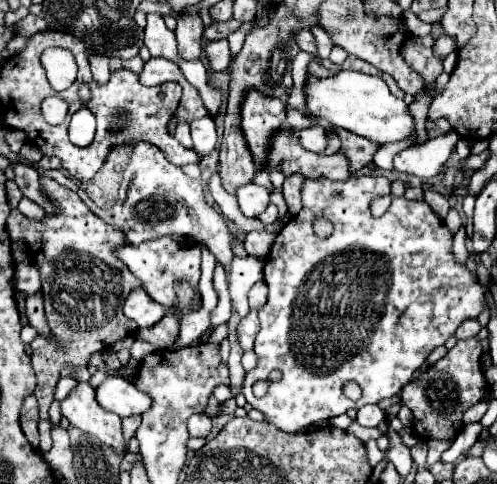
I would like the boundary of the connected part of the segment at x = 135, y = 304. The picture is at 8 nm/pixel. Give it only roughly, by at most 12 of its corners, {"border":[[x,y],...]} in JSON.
{"border":[[143,289],[131,291],[123,313],[139,329],[149,329],[167,309]]}

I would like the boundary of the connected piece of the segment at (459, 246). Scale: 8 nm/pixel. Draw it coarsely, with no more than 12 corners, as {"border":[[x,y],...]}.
{"border":[[465,225],[455,233],[453,251],[461,263],[467,261]]}

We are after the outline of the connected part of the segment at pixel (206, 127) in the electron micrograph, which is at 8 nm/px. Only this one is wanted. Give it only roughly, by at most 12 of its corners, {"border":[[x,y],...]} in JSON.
{"border":[[211,117],[191,121],[195,151],[205,157],[215,149]]}

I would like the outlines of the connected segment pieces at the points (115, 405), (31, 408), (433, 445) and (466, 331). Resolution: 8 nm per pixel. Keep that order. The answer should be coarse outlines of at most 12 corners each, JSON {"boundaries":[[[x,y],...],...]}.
{"boundaries":[[[107,377],[97,403],[119,417],[143,415],[153,399],[129,379]],[[37,399],[23,401],[19,423],[37,453]],[[433,439],[429,445],[427,463],[441,461],[441,453],[451,447],[449,439]],[[465,321],[457,329],[457,339],[471,339],[479,335],[477,321]]]}

